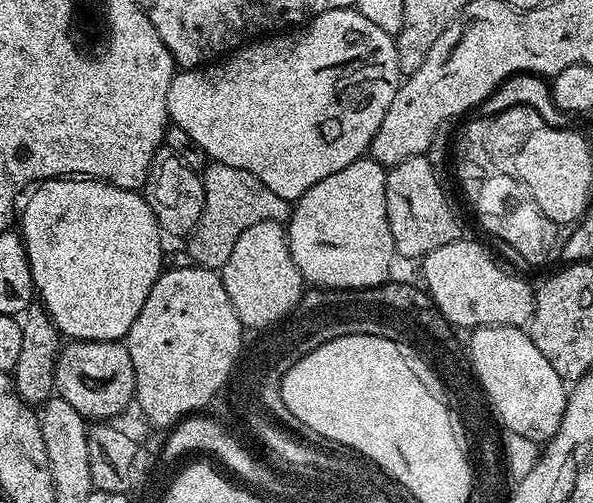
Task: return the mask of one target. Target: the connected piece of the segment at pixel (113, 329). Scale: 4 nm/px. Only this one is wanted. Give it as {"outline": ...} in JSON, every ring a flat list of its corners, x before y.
{"outline":[[75,177,41,181,39,190,29,192,27,197,24,214,18,217,18,229,30,259,30,275,36,284,39,304,48,312,61,338,74,341,127,338,134,319,138,319,138,311,142,311,142,303,146,303,146,295,150,295,150,287,154,287,165,268,160,225,146,199,134,189]]}

